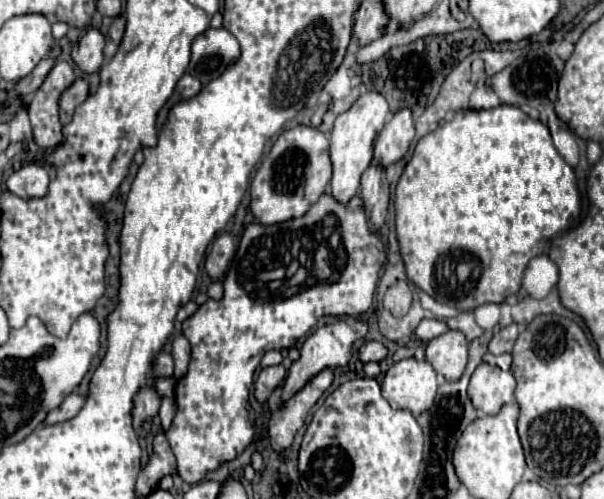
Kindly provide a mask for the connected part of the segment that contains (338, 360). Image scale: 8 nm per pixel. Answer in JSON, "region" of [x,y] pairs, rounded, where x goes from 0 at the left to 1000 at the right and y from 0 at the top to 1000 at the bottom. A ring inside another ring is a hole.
{"region":[[[555,643],[555,647],[545,647],[545,651],[535,651],[535,655],[525,655],[512,675],[508,683],[502,687],[498,695],[498,711],[492,723],[485,723],[478,747],[475,747],[475,760],[472,760],[472,772],[469,772],[469,800],[478,800],[482,792],[488,792],[518,752],[525,752],[528,743],[535,743],[538,735],[561,735],[561,731],[575,731],[578,719],[581,719],[581,695],[588,683],[598,683],[601,675],[608,671],[608,647],[604,643]]]}

